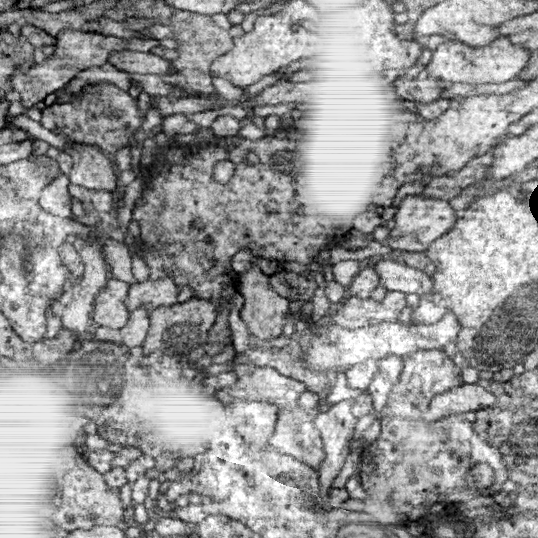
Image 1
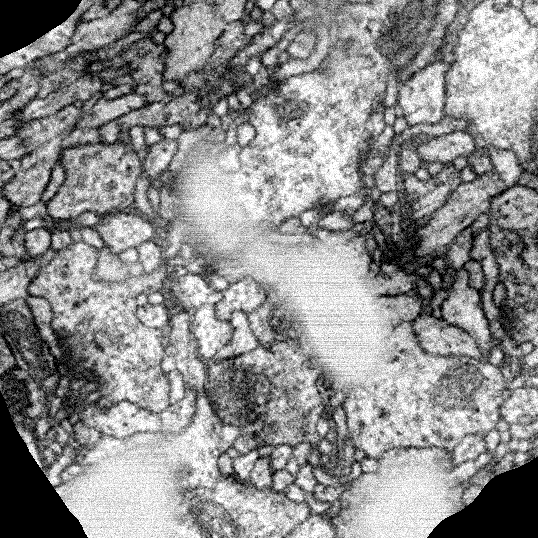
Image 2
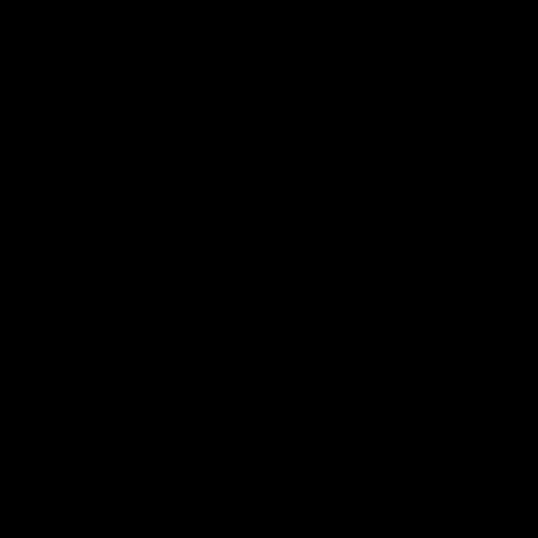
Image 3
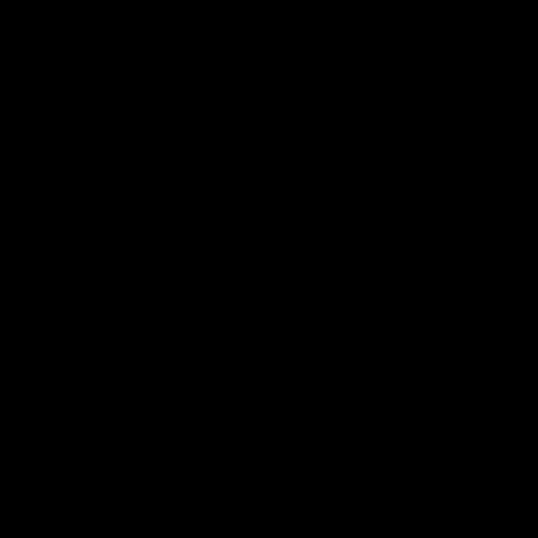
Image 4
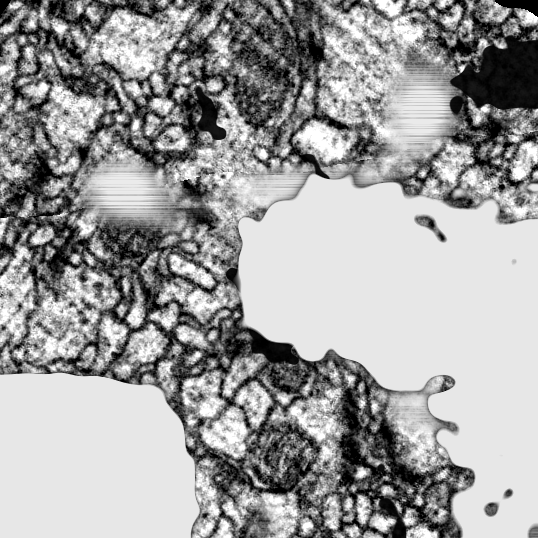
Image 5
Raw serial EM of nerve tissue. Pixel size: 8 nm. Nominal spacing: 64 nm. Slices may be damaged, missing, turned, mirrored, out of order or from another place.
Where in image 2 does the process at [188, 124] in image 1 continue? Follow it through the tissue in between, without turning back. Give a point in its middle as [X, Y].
[161, 153]

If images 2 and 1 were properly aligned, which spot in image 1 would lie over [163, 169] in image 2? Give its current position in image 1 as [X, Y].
[162, 143]

